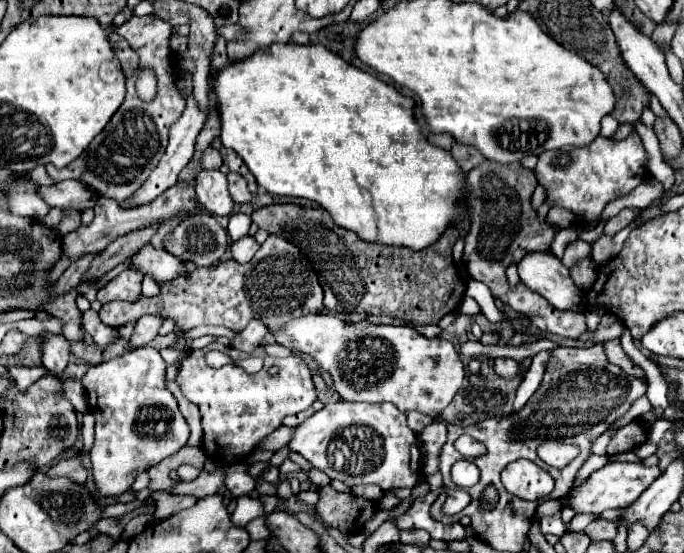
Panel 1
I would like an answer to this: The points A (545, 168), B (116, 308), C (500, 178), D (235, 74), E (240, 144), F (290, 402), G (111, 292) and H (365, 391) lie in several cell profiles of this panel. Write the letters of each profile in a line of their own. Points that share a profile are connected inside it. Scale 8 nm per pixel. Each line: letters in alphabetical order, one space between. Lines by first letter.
A
B
C
D E
F
G
H

